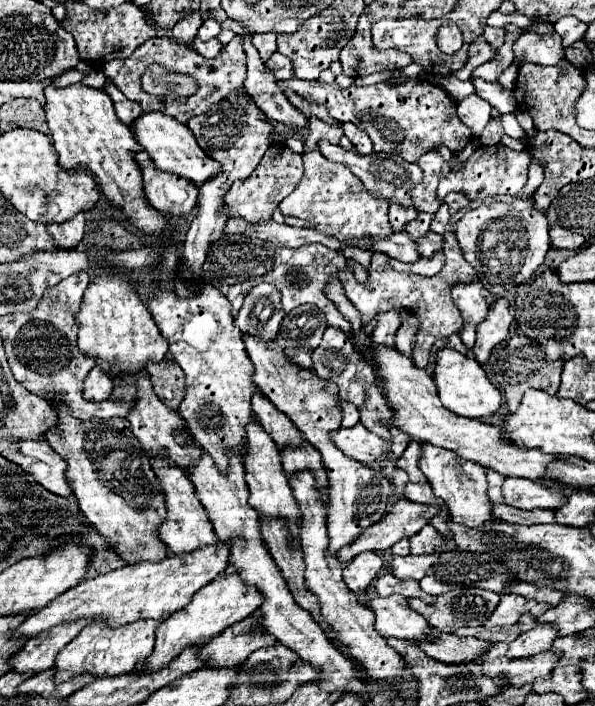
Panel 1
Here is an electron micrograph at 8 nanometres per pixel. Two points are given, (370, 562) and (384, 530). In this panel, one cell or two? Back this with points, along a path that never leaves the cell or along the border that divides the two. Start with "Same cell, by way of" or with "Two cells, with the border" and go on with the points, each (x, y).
Two cells, with the border (344, 565), (349, 564), (355, 557), (358, 557), (365, 551), (377, 552), (379, 554)

